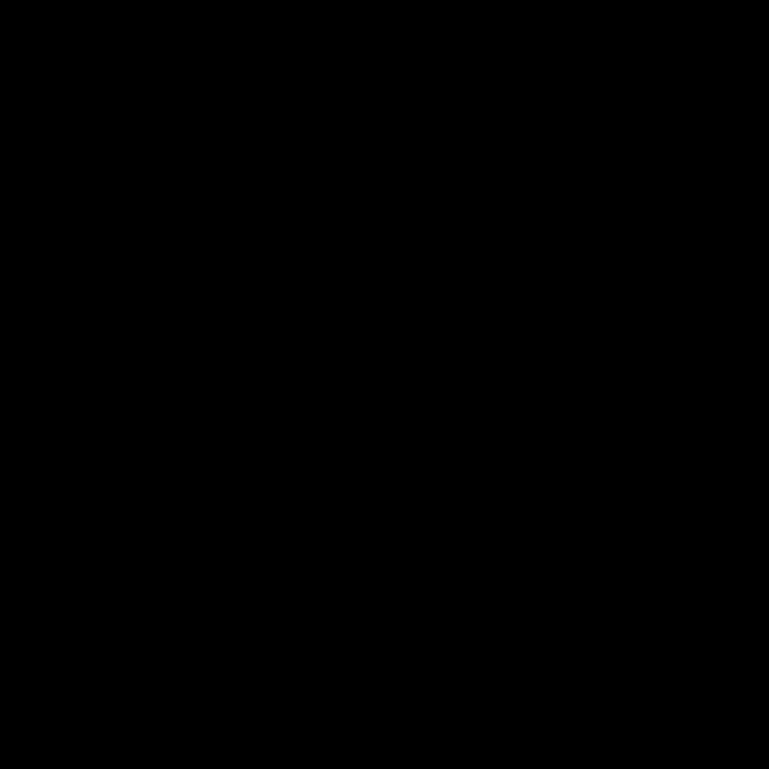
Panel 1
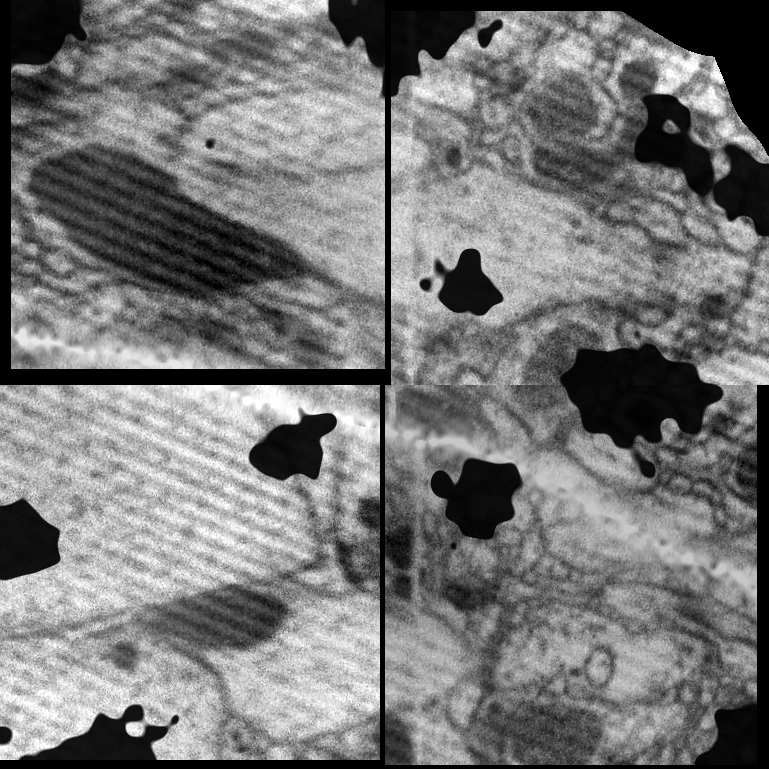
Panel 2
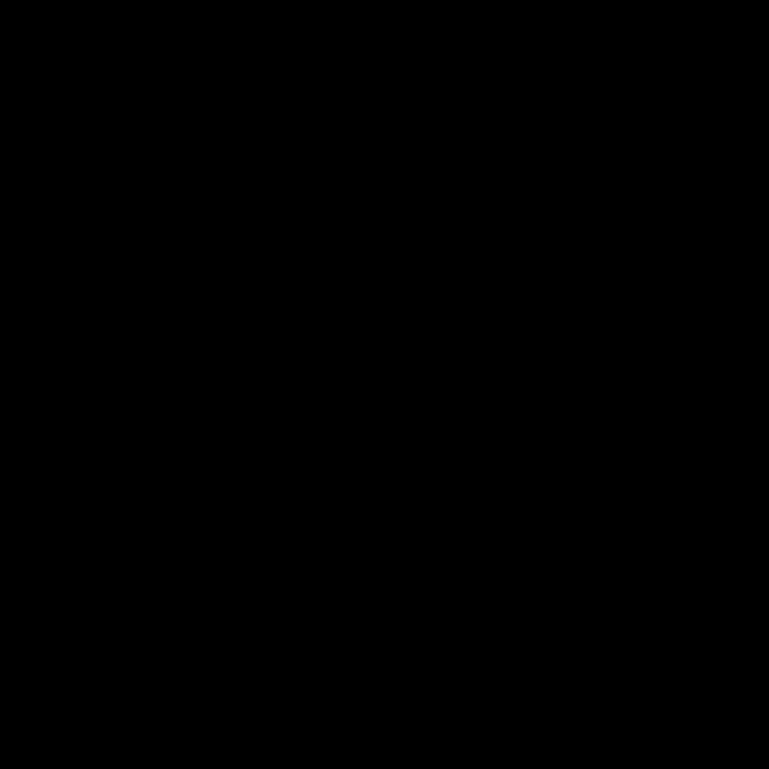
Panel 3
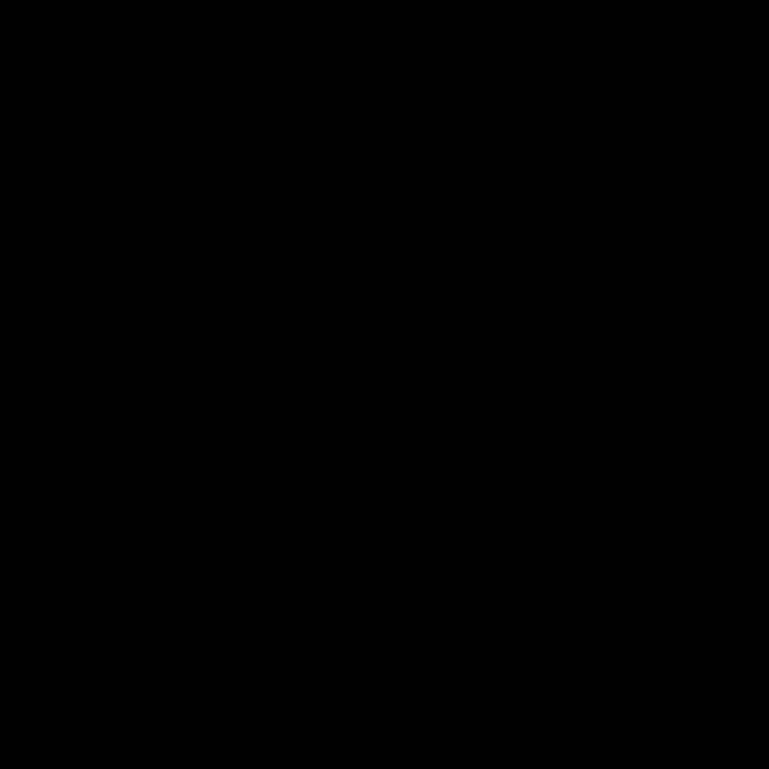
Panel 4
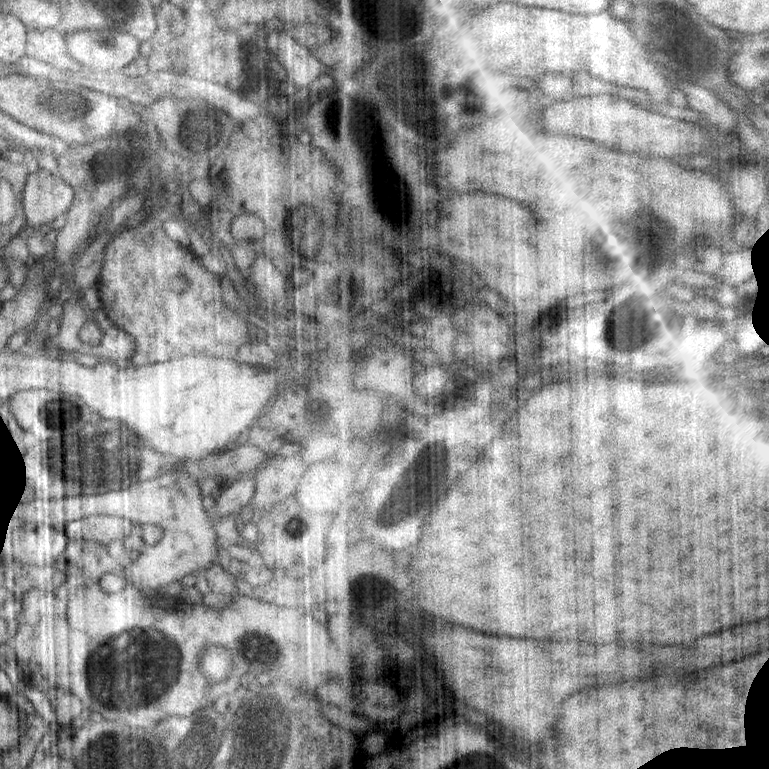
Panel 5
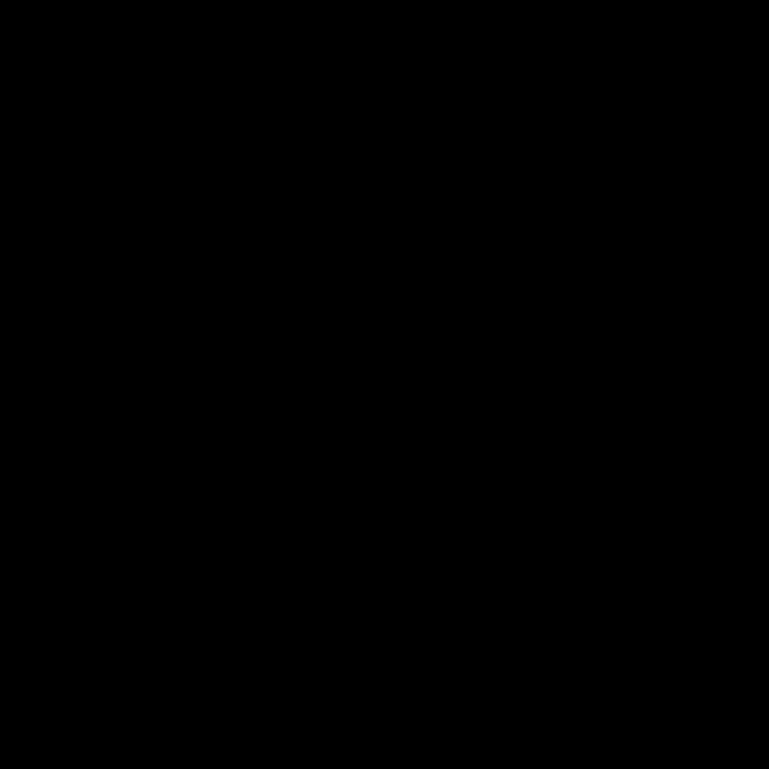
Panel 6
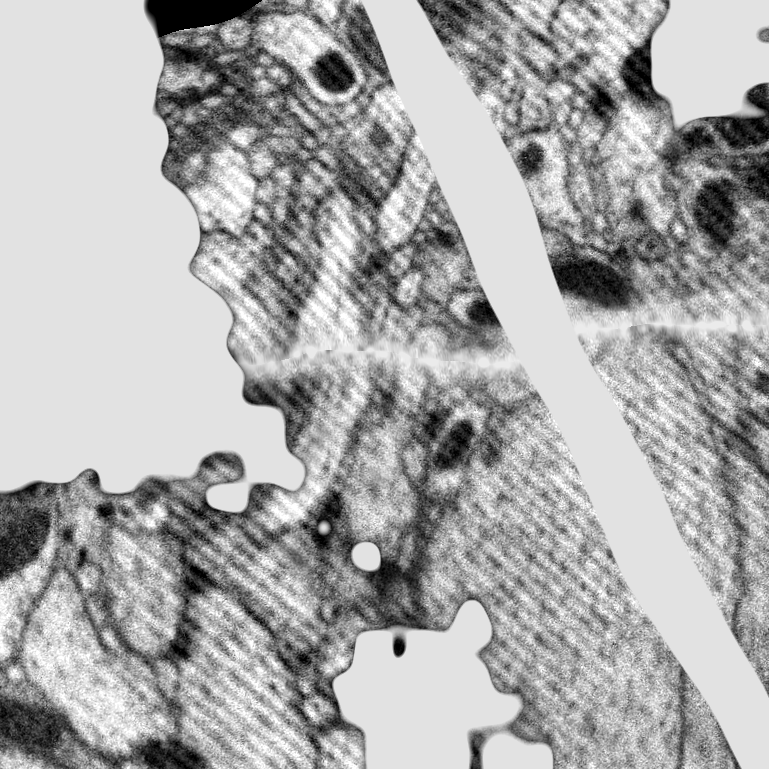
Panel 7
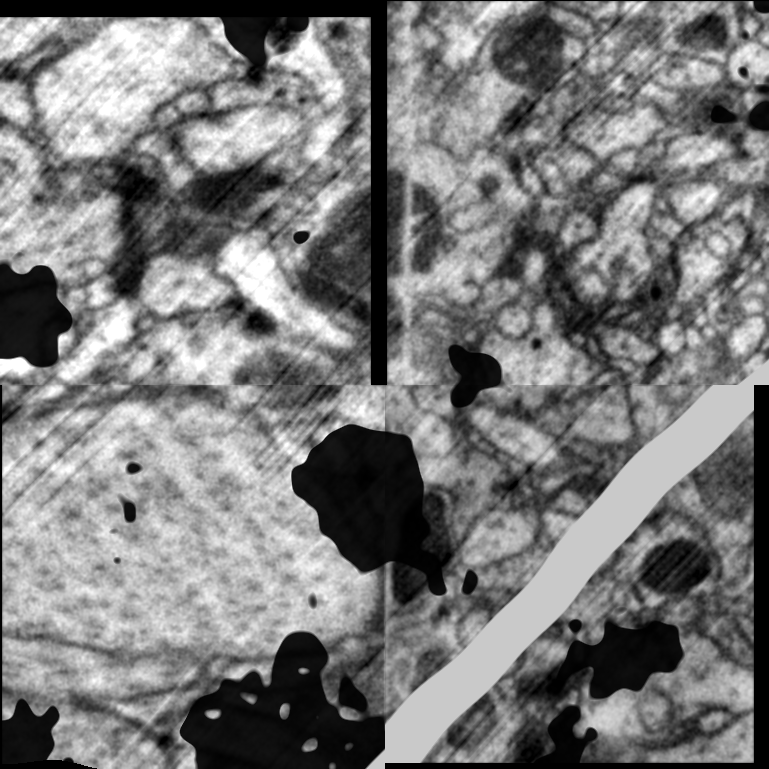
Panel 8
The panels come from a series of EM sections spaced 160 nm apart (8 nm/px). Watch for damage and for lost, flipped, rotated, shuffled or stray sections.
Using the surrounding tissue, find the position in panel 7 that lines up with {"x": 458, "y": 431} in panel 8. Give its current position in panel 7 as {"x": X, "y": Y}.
{"x": 394, "y": 291}

